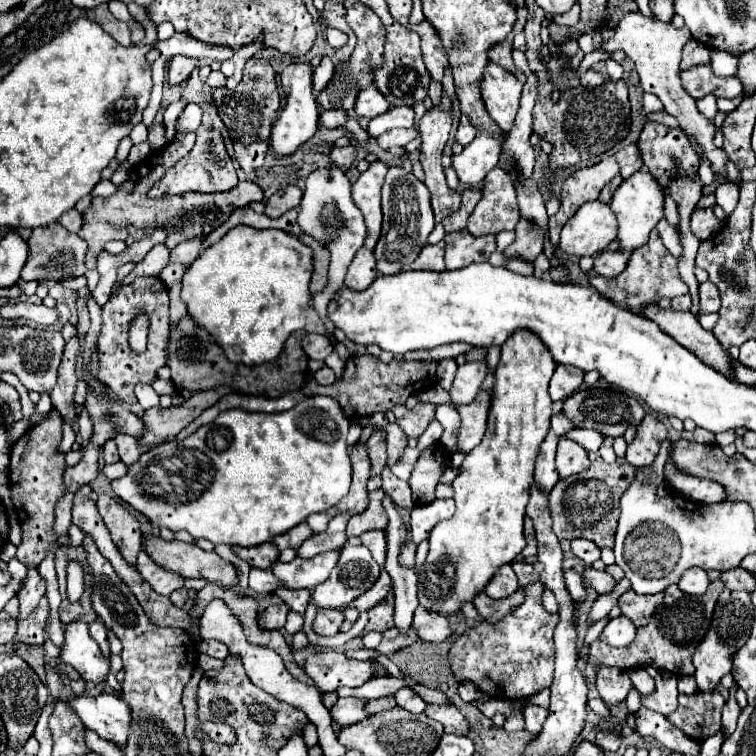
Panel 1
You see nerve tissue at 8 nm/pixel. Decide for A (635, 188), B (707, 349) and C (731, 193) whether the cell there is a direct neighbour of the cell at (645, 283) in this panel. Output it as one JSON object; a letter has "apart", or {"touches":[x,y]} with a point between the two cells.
{"A":{"touches":[645,242]},"B":{"touches":[647,304]},"C":"apart"}

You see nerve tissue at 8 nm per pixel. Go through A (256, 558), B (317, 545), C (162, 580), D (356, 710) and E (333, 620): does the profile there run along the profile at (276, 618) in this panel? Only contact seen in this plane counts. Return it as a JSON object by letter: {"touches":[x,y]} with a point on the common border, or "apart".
{"A":"apart","B":"apart","C":"apart","D":"apart","E":"apart"}

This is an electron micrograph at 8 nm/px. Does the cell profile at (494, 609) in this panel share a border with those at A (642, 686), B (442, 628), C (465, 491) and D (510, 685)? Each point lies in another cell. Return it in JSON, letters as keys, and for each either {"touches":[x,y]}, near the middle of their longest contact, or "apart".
{"A":"apart","B":"apart","C":{"touches":[477,594]},"D":{"touches":[507,614]}}

